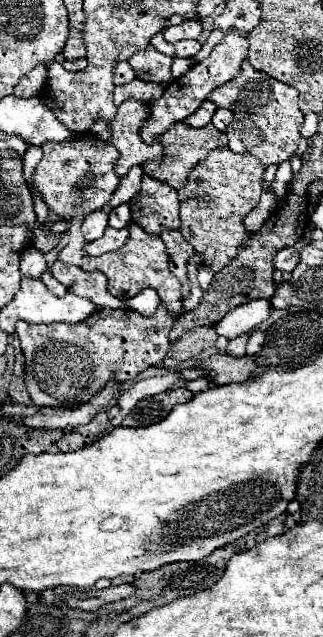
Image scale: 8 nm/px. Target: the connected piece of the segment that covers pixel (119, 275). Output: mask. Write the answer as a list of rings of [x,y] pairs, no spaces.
[[[132,222],[128,226],[130,236],[126,246],[122,246],[118,252],[108,252],[102,256],[84,256],[84,264],[82,270],[84,272],[102,272],[108,278],[108,292],[116,298],[134,298],[134,294],[142,292],[144,288],[154,288],[160,296],[160,302],[166,302],[166,310],[170,310],[170,314],[180,316],[182,314],[182,284],[178,282],[178,278],[174,278],[174,274],[168,268],[168,254],[166,254],[166,246],[164,242],[154,236],[154,234],[146,234],[136,222]]]

